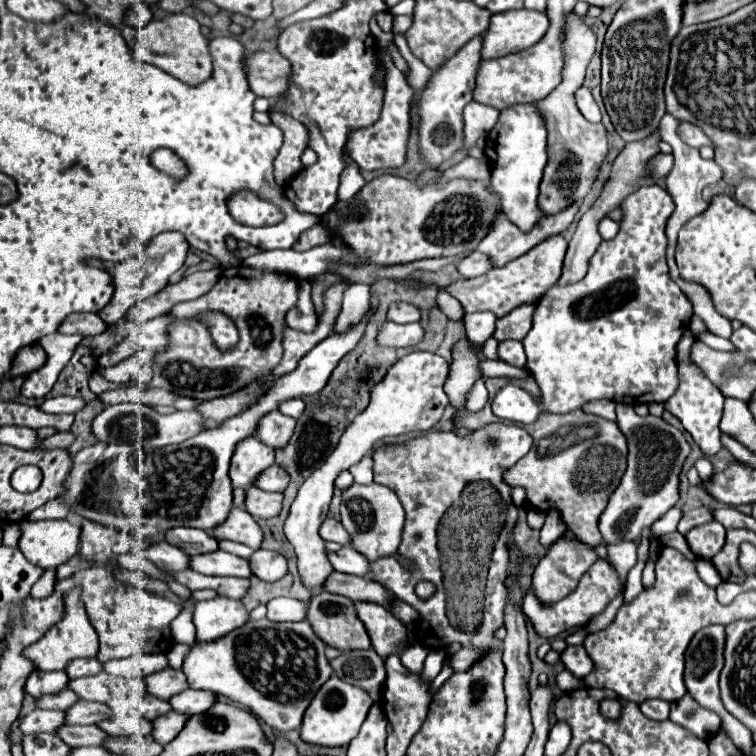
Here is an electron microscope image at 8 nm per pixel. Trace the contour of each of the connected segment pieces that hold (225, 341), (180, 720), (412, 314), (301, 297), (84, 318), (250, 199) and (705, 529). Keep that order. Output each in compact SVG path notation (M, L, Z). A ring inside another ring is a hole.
M202 314L200 320L210 328L214 342L220 350L232 350L238 344L238 330L228 316L222 314Z
M168 712L158 716L158 744L164 746L170 740L174 740L174 736L178 736L178 732L182 730L184 722L186 722L186 716L178 712Z
M394 302L394 304L390 304L390 308L386 312L386 318L390 322L396 322L396 324L408 324L408 322L418 322L420 320L420 312L412 304Z
M300 280L300 290L298 290L298 302L288 310L286 314L286 324L294 330L302 332L312 332L318 322L316 308L310 298L310 284L308 280Z
M74 312L66 316L66 320L58 328L58 332L62 334L80 334L80 336L102 334L104 330L106 330L106 324L96 312Z
M250 190L236 192L228 200L228 208L232 218L236 218L236 222L242 222L248 226L268 226L282 220L282 212L278 212L274 204L256 198Z
M702 524L698 528L692 528L686 534L686 540L694 554L710 560L722 550L726 542L726 530L722 524Z

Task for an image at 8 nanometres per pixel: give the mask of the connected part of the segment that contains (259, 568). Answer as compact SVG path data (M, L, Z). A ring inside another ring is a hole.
M256 550L250 556L252 574L264 582L276 582L286 576L286 558L272 550Z

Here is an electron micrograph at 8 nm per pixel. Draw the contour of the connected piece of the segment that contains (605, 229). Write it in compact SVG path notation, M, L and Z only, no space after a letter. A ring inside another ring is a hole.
M604 217L600 220L600 224L598 224L598 232L600 232L600 236L602 236L604 240L610 240L610 238L614 238L614 236L618 234L618 222Z

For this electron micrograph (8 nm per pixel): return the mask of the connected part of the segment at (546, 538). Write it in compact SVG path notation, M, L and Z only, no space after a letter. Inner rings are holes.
M548 512L546 516L546 522L540 530L540 544L548 550L564 532L566 532L566 524L562 522L562 518L558 516L558 512Z

